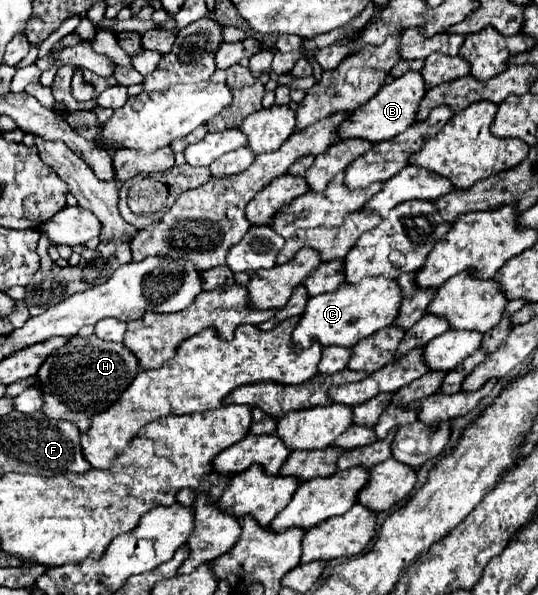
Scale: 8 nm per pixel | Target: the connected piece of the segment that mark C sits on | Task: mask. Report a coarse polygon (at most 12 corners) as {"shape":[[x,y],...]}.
{"shape":[[396,280],[312,296],[294,350],[354,346],[394,322]]}

